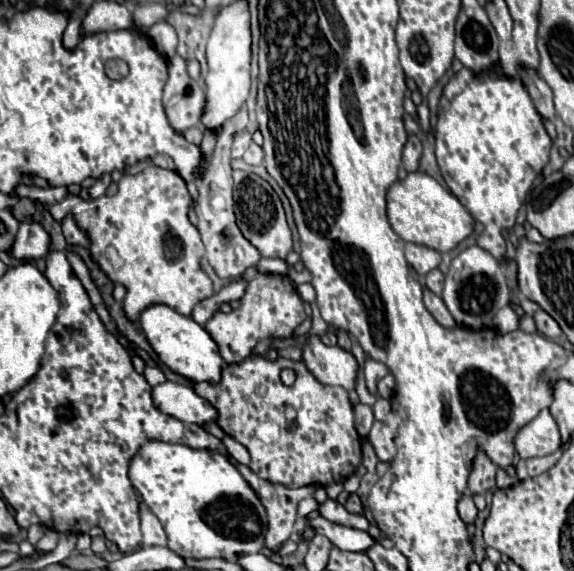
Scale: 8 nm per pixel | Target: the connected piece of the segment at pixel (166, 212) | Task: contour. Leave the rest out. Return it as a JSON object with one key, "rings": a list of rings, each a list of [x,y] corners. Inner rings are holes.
{"rings":[[[147,166],[139,174],[125,174],[119,180],[119,192],[115,196],[99,196],[87,202],[87,200],[81,200],[79,196],[67,194],[67,198],[53,204],[49,212],[59,222],[65,218],[67,212],[75,216],[79,228],[91,240],[93,260],[113,282],[121,282],[127,288],[123,308],[127,318],[137,322],[137,316],[151,304],[167,304],[175,312],[189,316],[197,302],[213,296],[213,284],[201,268],[205,246],[199,238],[197,228],[187,218],[189,202],[191,202],[191,196],[187,192],[185,180],[177,172],[165,170],[159,166]]]}

